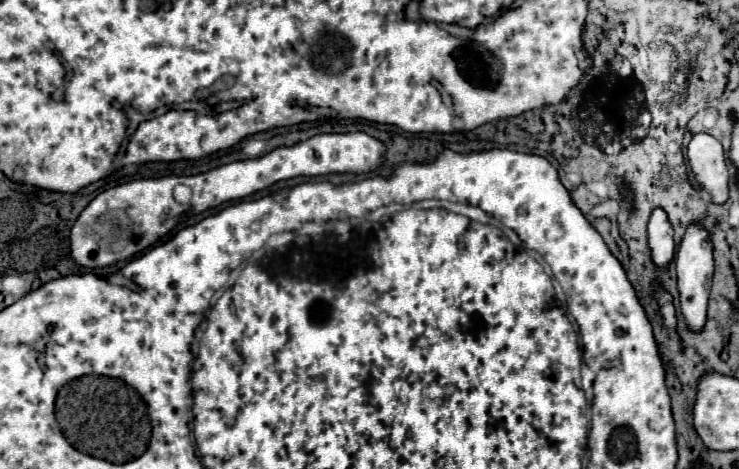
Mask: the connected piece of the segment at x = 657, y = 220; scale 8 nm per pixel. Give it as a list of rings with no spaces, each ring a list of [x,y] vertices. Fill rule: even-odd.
[[[654,208],[648,222],[648,242],[652,250],[652,260],[658,266],[666,266],[674,258],[674,238],[672,238],[672,224],[662,208]]]

